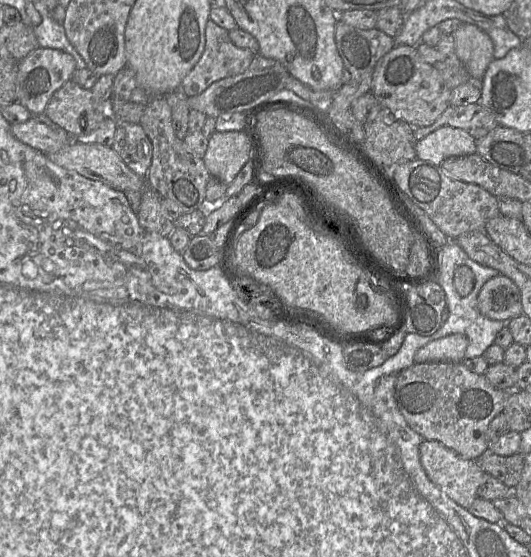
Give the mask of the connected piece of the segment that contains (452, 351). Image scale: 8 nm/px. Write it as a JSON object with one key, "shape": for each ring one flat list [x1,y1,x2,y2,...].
{"shape":[[451,334,433,340,414,355,414,364,448,361,462,362,468,346,468,338,463,334]]}

